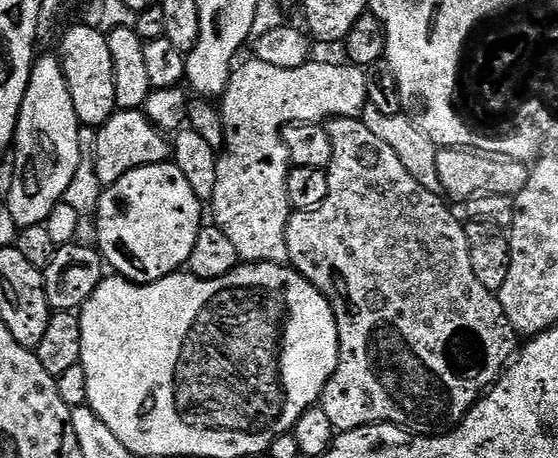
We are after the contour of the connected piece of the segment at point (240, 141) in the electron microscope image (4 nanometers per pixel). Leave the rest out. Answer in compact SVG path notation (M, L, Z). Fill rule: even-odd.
M247 58L246 64L235 66L230 73L226 92L220 96L222 124L226 145L218 156L216 193L209 199L214 206L213 222L236 245L239 260L248 263L289 264L286 230L292 214L288 201L288 173L291 169L290 154L282 140L282 129L290 123L322 123L331 119L357 119L366 108L368 85L361 67L342 63L317 63L311 61L300 69L276 69L264 61Z

